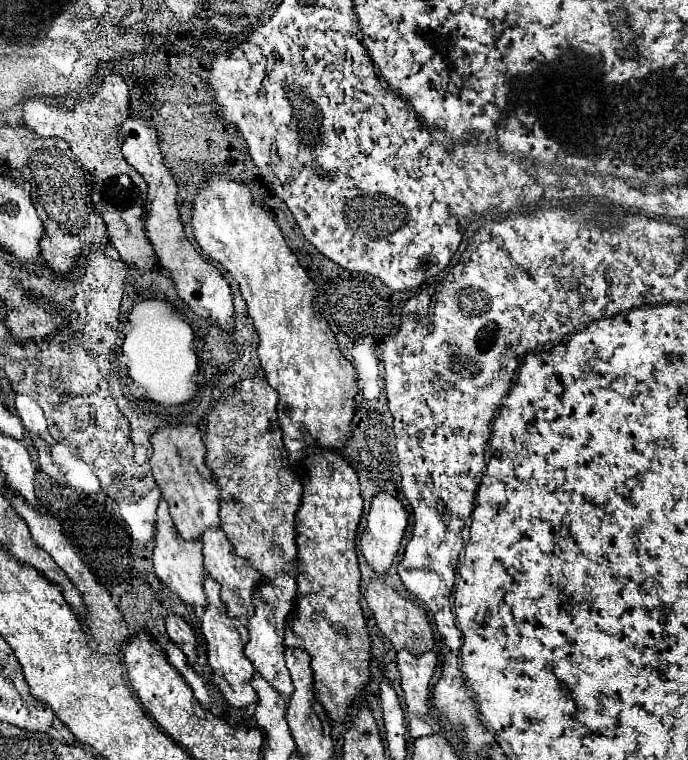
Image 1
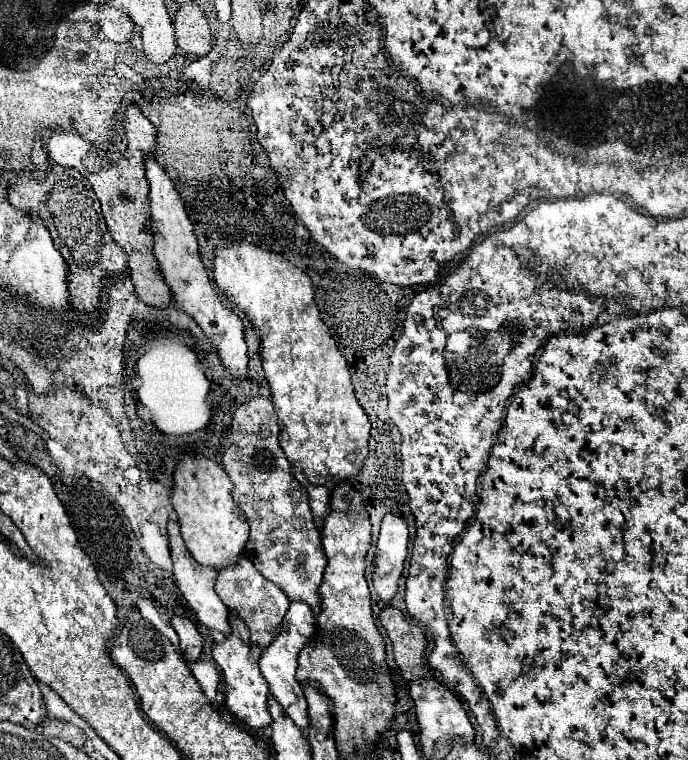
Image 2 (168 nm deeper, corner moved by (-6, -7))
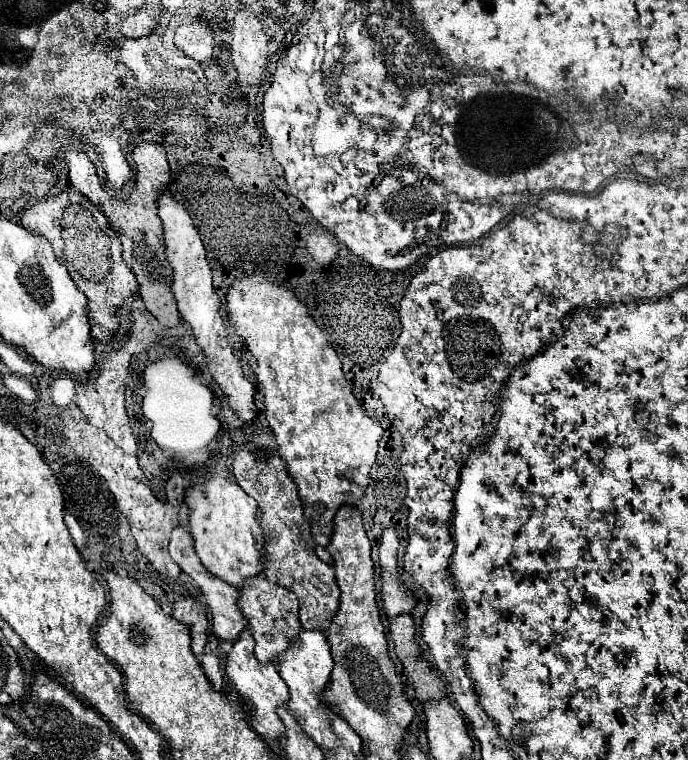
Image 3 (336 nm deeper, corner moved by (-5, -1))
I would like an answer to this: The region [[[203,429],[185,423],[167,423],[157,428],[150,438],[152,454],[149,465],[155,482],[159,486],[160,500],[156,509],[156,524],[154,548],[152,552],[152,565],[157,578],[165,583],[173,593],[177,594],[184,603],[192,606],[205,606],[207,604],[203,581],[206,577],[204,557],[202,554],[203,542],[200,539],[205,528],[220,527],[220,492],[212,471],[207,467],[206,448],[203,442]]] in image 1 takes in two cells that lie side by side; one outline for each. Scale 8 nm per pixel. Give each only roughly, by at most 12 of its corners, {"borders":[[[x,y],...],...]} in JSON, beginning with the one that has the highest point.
{"borders":[[[167,423],[149,465],[183,539],[220,527],[203,429]],[[162,497],[152,565],[184,603],[207,604],[203,542],[183,539]]]}

